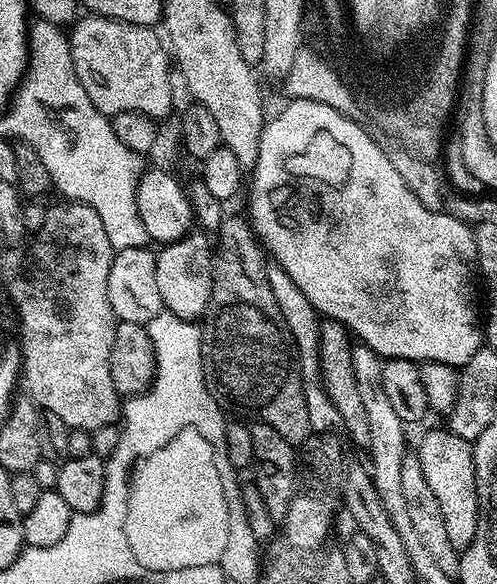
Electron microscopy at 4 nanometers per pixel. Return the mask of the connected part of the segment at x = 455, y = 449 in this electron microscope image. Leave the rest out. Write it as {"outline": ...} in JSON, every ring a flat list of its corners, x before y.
{"outline":[[448,429,429,431,415,448,415,454,423,465,427,485,431,485,439,505,443,508,443,525,447,525,447,537,451,545,459,553,467,550,471,541,475,541,477,528,477,482,473,443]]}

